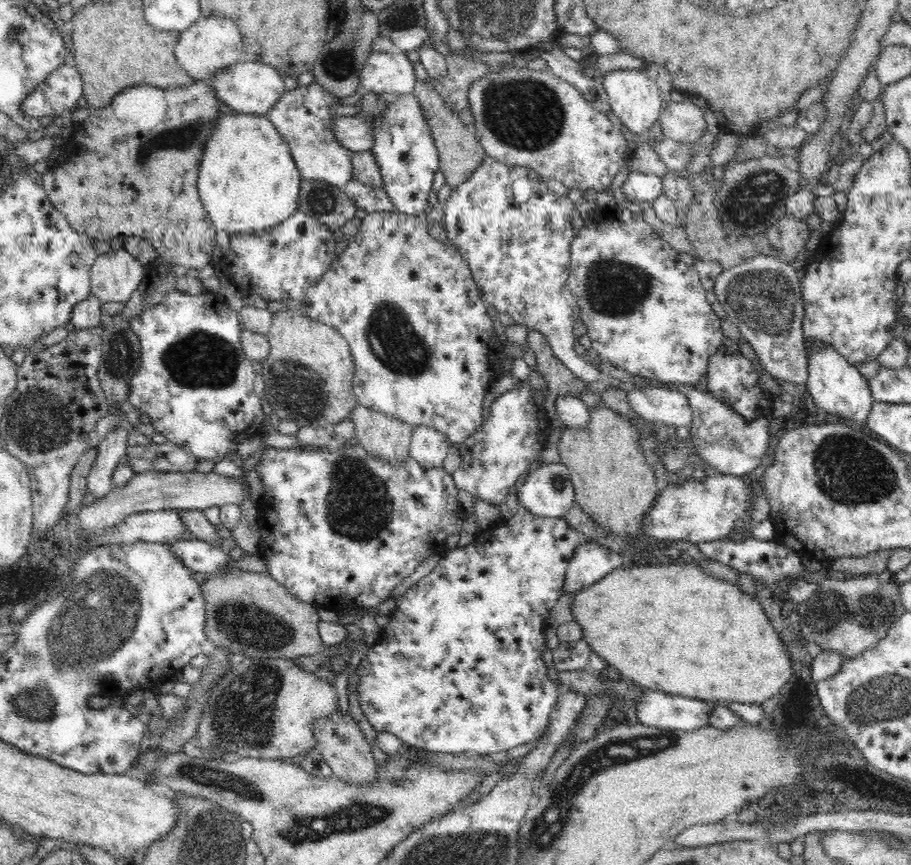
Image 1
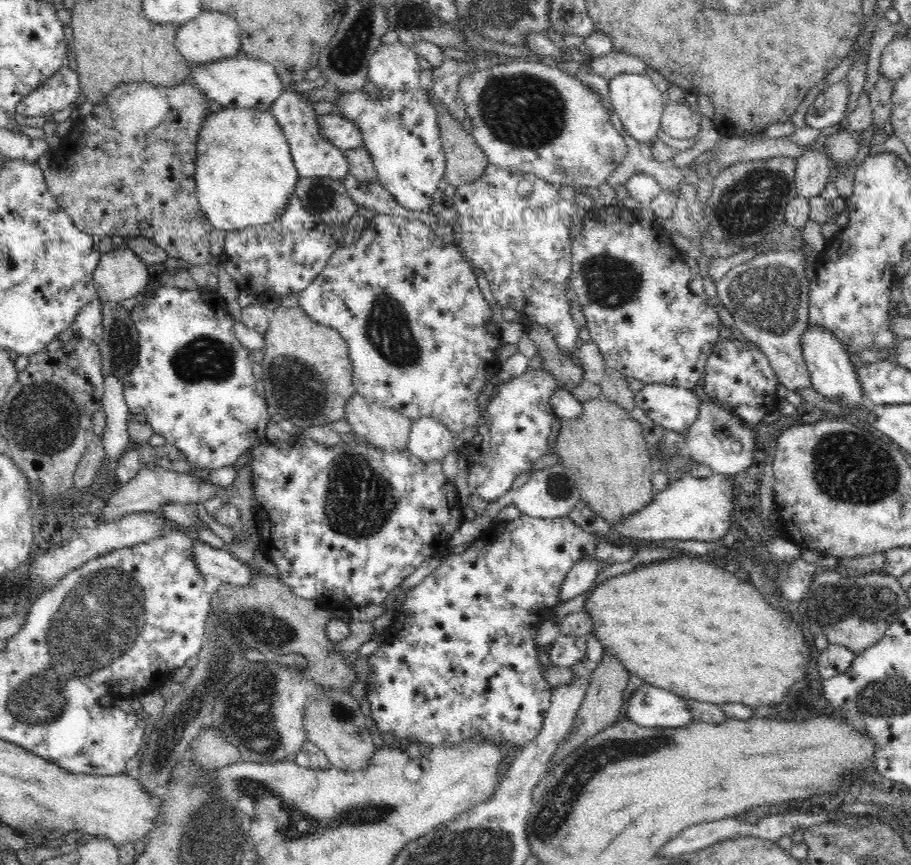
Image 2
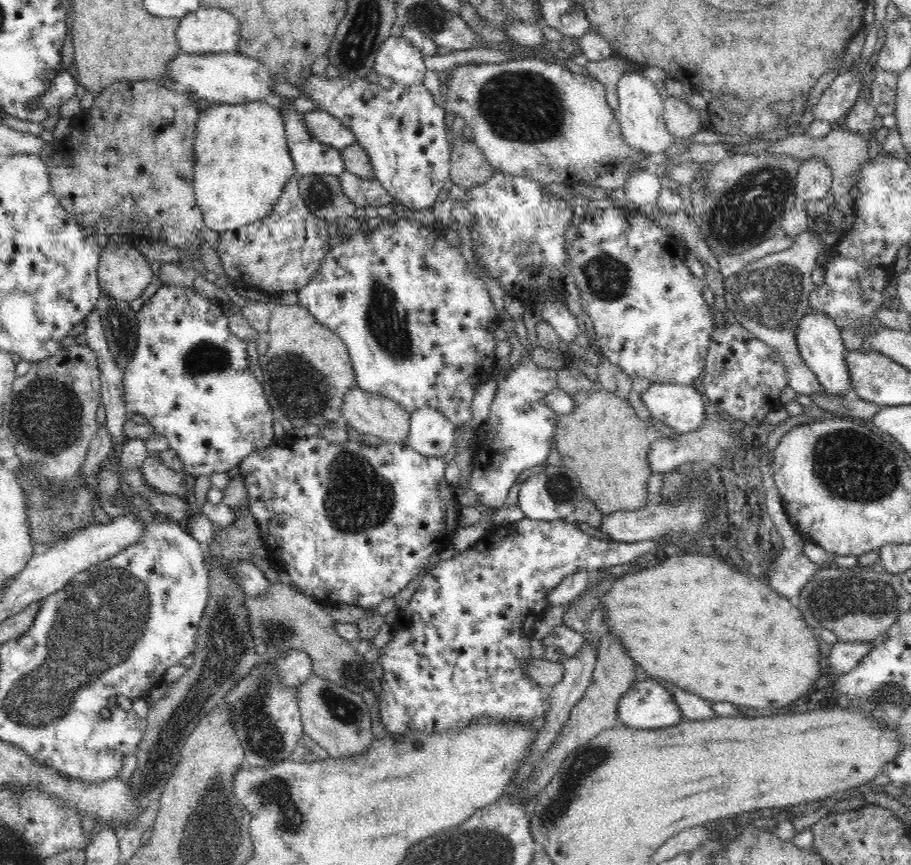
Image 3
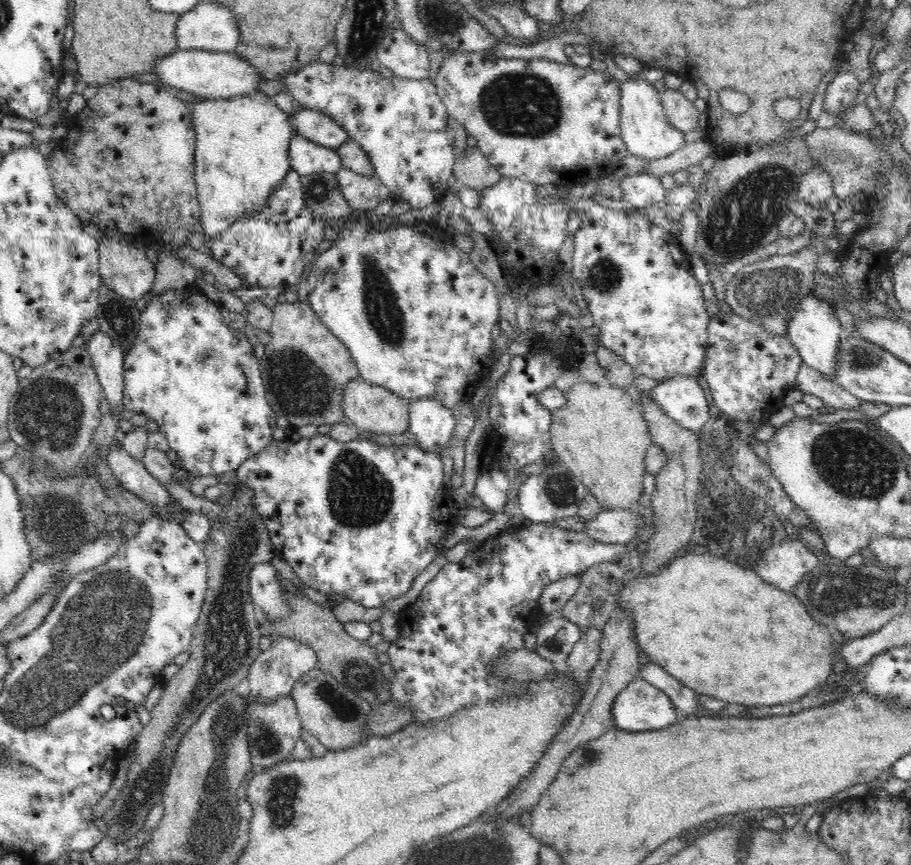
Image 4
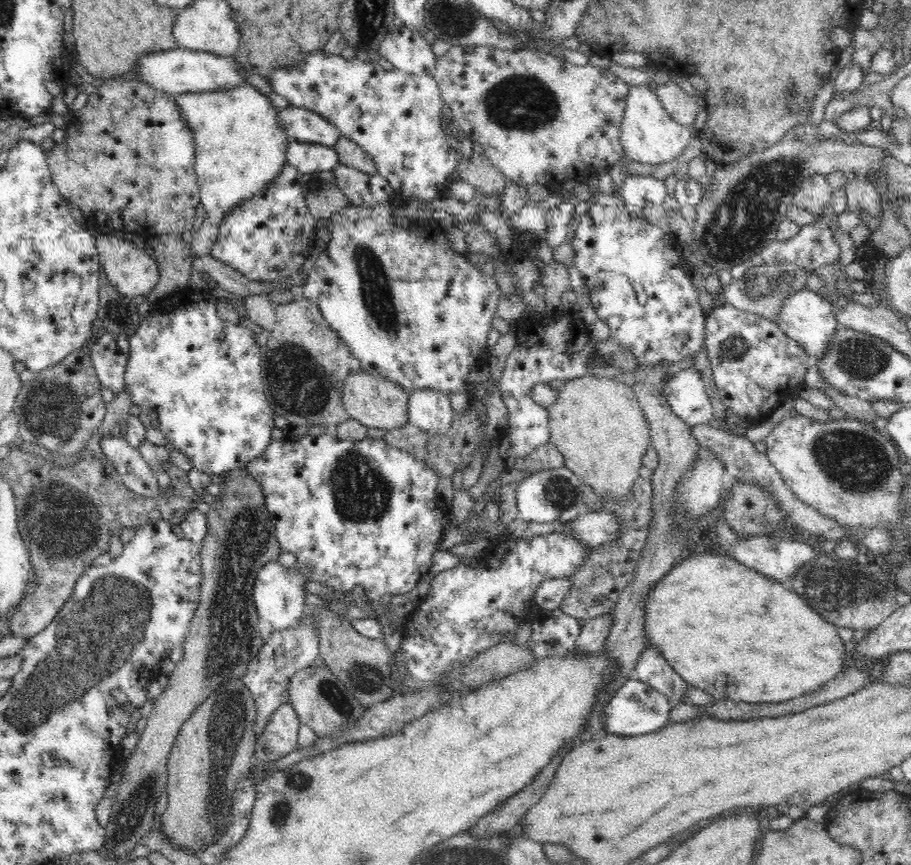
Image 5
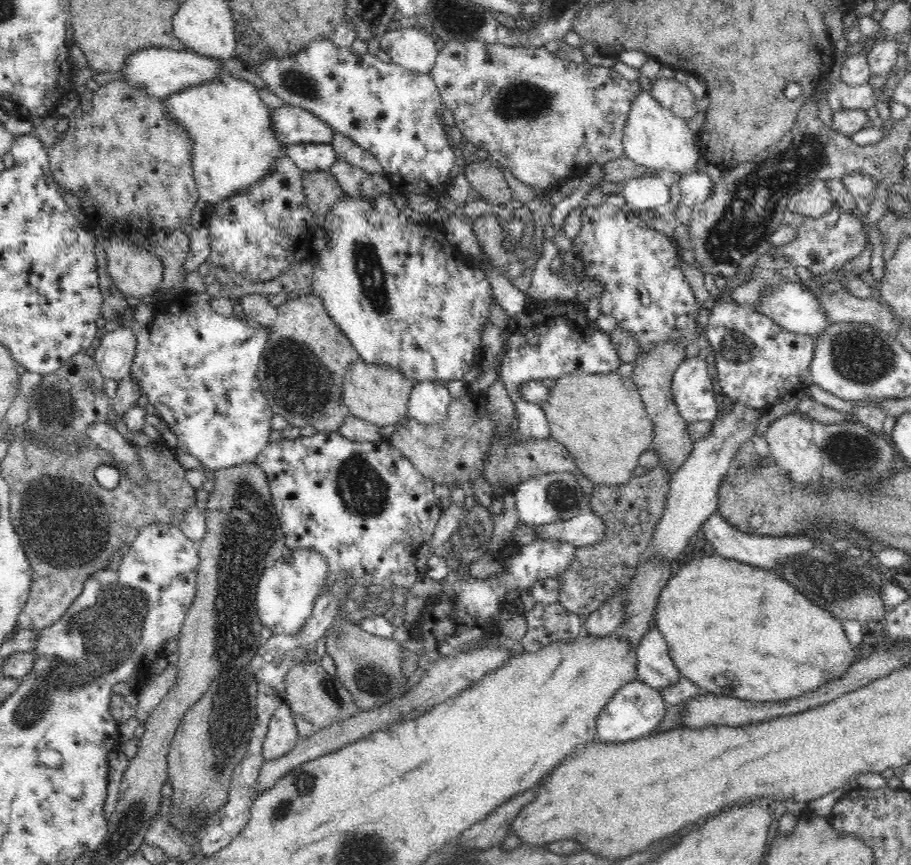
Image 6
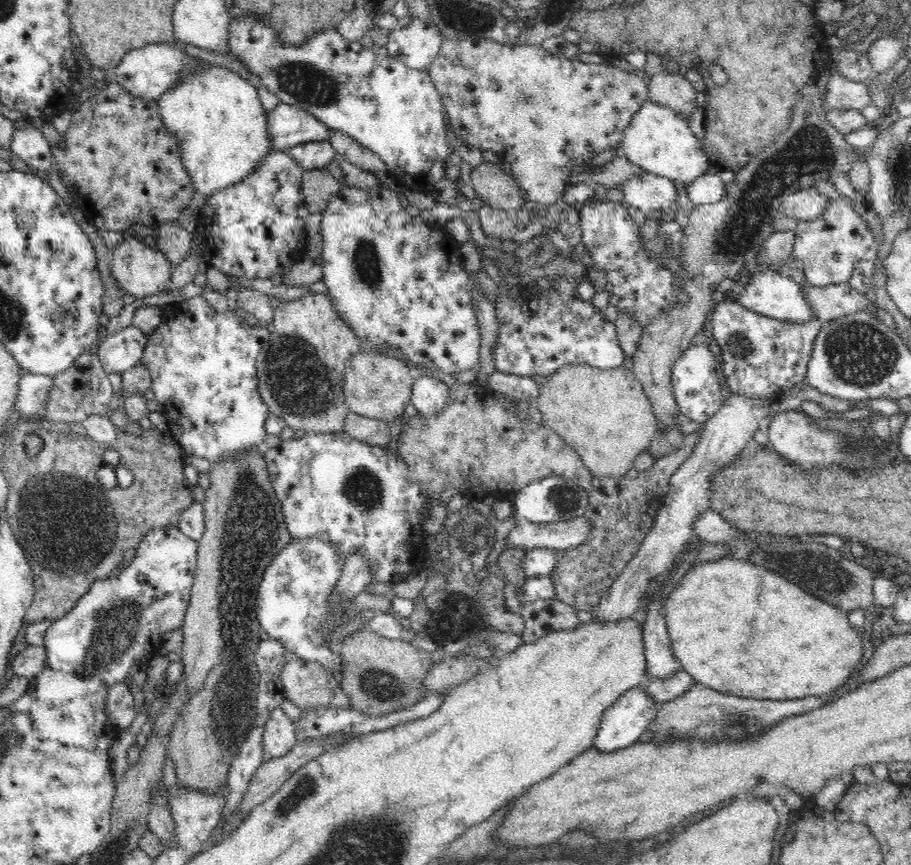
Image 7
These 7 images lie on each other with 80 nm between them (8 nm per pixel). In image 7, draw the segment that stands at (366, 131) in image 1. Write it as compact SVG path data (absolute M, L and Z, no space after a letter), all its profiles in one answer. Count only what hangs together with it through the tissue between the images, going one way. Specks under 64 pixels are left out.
M280 102L267 114L272 151L287 151L304 142L329 140L329 128L307 111Z

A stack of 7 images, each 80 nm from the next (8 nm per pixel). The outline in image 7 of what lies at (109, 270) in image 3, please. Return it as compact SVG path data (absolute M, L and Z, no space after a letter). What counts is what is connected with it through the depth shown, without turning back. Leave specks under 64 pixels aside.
M134 238L123 239L117 244L111 255L110 270L117 284L132 298L152 296L164 290L164 284L171 280L173 273L170 261L162 251L152 250Z

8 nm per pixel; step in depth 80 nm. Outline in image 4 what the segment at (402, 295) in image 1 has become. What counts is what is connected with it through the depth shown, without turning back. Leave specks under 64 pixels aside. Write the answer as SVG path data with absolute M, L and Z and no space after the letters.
M352 212L350 219L342 229L338 229L337 239L330 249L318 255L312 263L311 271L306 278L306 284L302 284L297 291L300 301L307 302L313 309L320 321L328 327L351 352L359 370L359 376L368 384L383 386L386 390L391 390L394 394L407 400L409 403L418 398L435 398L450 410L463 400L469 403L480 381L489 370L484 368L482 358L488 356L494 350L492 342L492 330L499 322L499 300L496 296L494 284L484 277L470 261L469 253L456 248L450 244L448 234L444 230L436 230L436 226L428 226L428 222L420 222L420 226L407 226L404 224L392 224L393 229L380 230L380 226L370 224L370 218L366 213Z

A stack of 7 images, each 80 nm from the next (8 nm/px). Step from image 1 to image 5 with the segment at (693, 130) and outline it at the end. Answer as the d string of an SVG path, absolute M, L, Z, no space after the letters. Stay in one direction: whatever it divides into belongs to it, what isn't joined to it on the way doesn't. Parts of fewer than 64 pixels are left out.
M669 81L661 86L654 86L654 91L666 113L676 123L691 128L699 113L697 98L688 95L674 81Z

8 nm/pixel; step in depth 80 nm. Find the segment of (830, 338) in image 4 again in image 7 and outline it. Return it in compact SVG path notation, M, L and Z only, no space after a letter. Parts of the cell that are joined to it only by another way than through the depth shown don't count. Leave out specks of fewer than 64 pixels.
M768 269L768 271L756 273L749 285L736 292L735 300L758 314L763 314L780 322L808 323L816 317L810 303L804 297L802 286L790 279L787 274L782 274L781 270Z

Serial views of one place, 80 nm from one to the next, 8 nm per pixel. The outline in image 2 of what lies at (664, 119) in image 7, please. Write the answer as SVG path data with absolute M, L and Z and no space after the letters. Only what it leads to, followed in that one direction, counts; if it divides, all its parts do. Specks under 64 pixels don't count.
M618 74L610 80L608 96L612 103L614 119L619 126L628 131L630 137L638 142L648 143L662 138L661 122L666 104L665 95L656 88L654 82L645 74Z

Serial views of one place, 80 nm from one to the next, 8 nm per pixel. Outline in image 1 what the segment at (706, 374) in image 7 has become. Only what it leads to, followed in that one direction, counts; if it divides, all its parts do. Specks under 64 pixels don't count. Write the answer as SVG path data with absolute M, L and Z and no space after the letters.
M646 386L628 392L631 409L650 422L664 422L679 433L688 429L693 421L693 412L688 399L677 390L663 386Z

